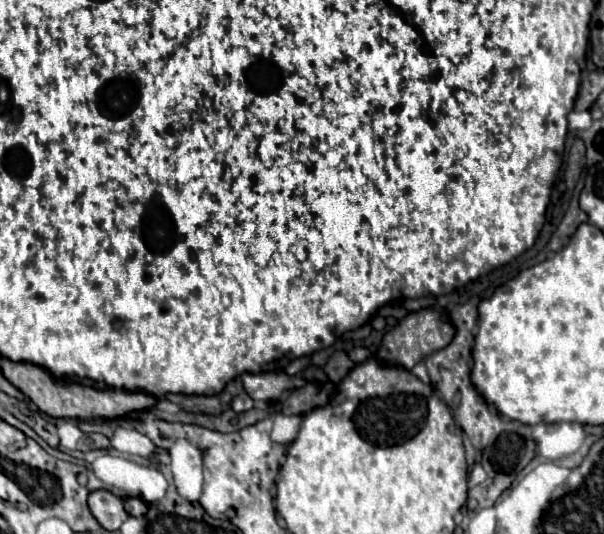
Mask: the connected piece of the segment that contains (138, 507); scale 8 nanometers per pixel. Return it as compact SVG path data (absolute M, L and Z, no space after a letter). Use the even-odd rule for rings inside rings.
M127 498L125 500L125 510L131 514L131 516L145 516L147 514L147 504L139 498Z

